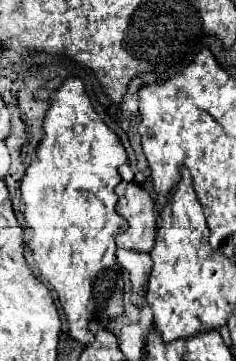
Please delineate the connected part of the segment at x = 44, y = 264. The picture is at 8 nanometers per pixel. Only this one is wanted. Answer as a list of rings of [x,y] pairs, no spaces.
[[[64,80],[52,94],[52,106],[44,120],[44,138],[36,148],[36,158],[26,168],[20,190],[34,264],[58,292],[68,316],[70,336],[82,344],[94,341],[88,325],[96,314],[100,314],[100,320],[122,314],[124,274],[114,256],[114,240],[126,230],[128,222],[114,210],[114,188],[122,182],[118,166],[126,160],[128,154],[120,138],[92,108],[82,80]]]

